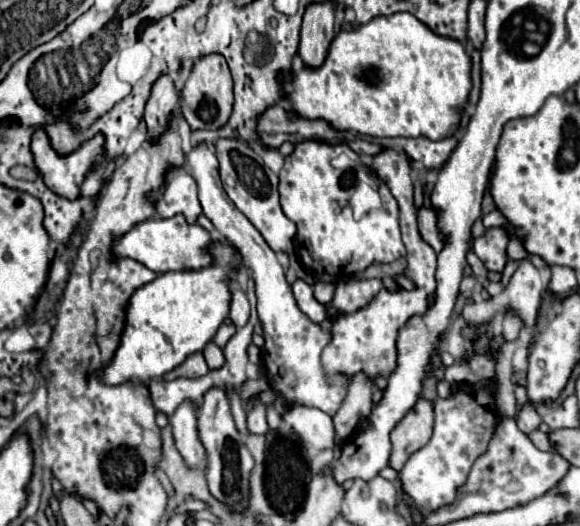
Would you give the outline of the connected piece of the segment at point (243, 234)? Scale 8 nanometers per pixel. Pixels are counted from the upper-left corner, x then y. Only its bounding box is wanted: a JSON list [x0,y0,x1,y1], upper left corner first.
[186,144,350,416]

